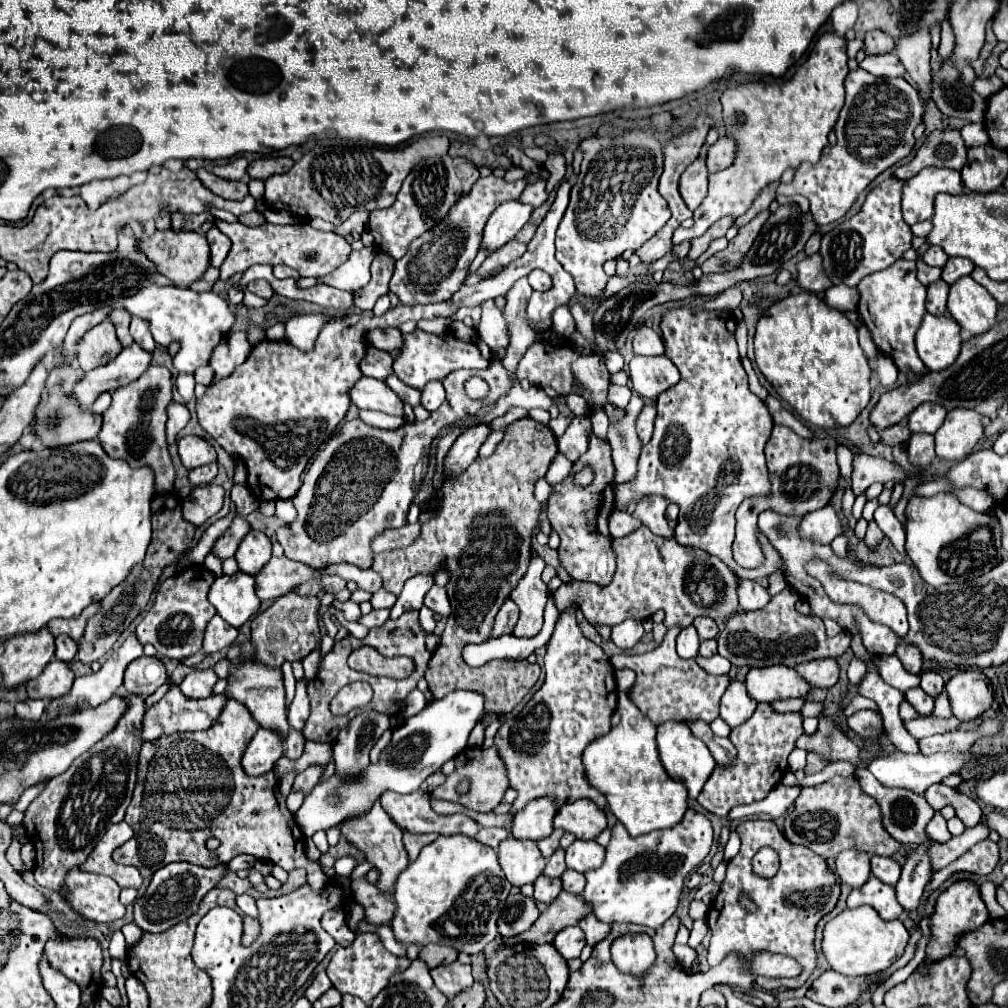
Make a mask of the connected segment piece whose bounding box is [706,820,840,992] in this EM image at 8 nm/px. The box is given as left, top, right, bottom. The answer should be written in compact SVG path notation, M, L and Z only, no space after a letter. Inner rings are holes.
M746 820L736 830L742 840L740 852L728 862L726 878L720 886L720 892L712 900L706 916L706 924L712 930L708 946L708 966L718 966L718 962L722 962L728 952L740 952L748 958L756 950L768 950L772 954L784 954L798 960L804 970L800 976L790 980L766 980L758 976L755 983L766 992L772 992L776 988L800 988L816 968L816 924L836 906L840 898L840 882L828 868L824 858L820 858L806 846L790 844L772 820ZM765 846L774 848L780 854L780 870L774 878L760 878L752 872L750 860ZM742 894L746 894L756 904L754 912L744 910L744 906L740 904Z

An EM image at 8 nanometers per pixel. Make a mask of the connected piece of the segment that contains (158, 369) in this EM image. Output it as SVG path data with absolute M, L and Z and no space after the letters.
M150 366L138 380L112 392L112 404L102 414L104 424L98 434L98 442L110 458L120 458L132 468L148 466L154 472L154 486L158 492L170 492L176 478L164 434L166 408L172 402L172 390L174 384L170 370L166 366Z

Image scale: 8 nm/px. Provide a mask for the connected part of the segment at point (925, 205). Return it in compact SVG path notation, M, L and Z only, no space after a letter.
M924 168L902 186L904 220L912 226L932 218L934 196L940 192L960 194L964 188L960 172L948 168Z

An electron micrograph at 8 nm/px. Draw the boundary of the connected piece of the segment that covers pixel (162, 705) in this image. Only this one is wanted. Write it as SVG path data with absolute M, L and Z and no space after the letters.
M172 686L154 706L146 708L144 722L142 722L142 740L144 742L154 742L160 736L168 736L174 732L198 732L198 730L208 730L220 716L220 710L226 702L226 696L208 696L202 700L186 700L184 694L180 692L178 686Z

